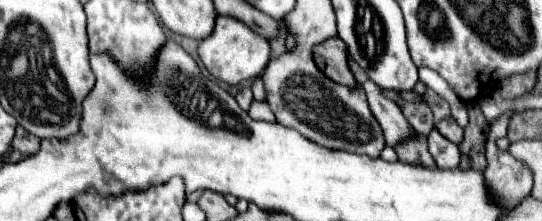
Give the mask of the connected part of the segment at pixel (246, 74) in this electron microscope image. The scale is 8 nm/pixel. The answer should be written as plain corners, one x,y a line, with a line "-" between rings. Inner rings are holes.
217,16
215,30
211,36
201,40
199,44
199,58
207,66
207,70
227,82
227,84
239,84
241,80
251,80
257,78
263,68
267,66
271,56
271,44
265,36
259,36
253,32
245,22
233,18
233,16

